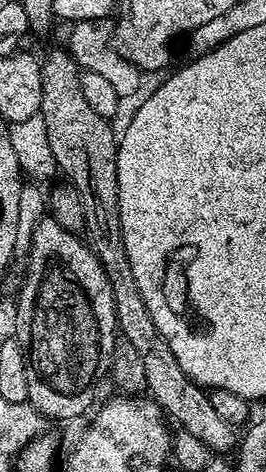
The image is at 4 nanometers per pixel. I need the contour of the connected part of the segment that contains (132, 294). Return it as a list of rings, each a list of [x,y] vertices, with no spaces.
[[[66,48],[61,50],[50,50],[42,63],[42,109],[40,111],[47,129],[49,147],[55,157],[57,169],[66,173],[65,181],[78,190],[82,198],[86,225],[84,238],[91,252],[100,260],[104,272],[108,276],[108,284],[112,284],[114,293],[114,307],[116,308],[116,320],[118,321],[118,333],[128,338],[129,343],[136,348],[141,363],[144,364],[145,389],[149,397],[158,403],[162,413],[166,415],[171,423],[179,422],[181,429],[192,432],[201,440],[211,452],[218,456],[226,456],[239,445],[240,438],[235,427],[228,424],[228,420],[220,420],[219,414],[212,409],[212,400],[209,393],[203,387],[198,386],[180,368],[176,356],[172,356],[172,348],[160,336],[156,324],[152,324],[152,316],[148,312],[148,304],[144,304],[144,296],[140,296],[140,287],[136,285],[136,276],[132,276],[132,264],[128,264],[128,252],[124,248],[124,232],[120,224],[120,200],[118,199],[118,177],[116,176],[116,160],[118,159],[118,138],[107,119],[100,115],[84,100],[84,91],[80,89],[80,76],[82,70]]]

